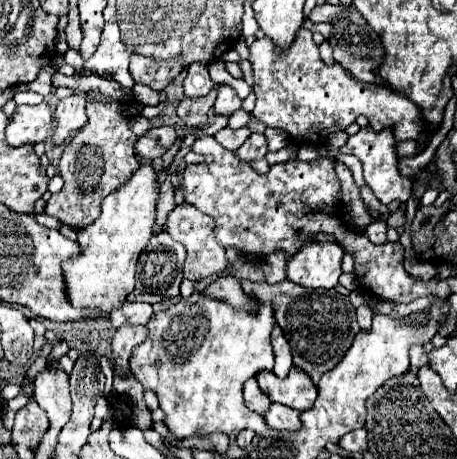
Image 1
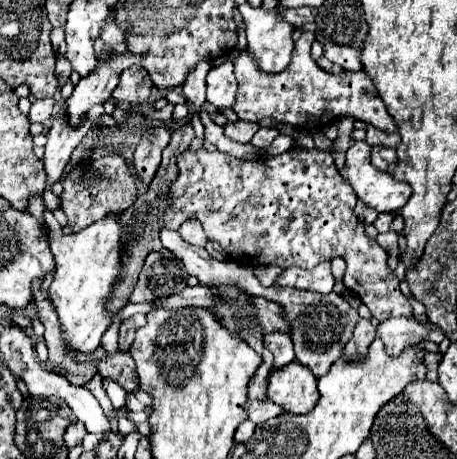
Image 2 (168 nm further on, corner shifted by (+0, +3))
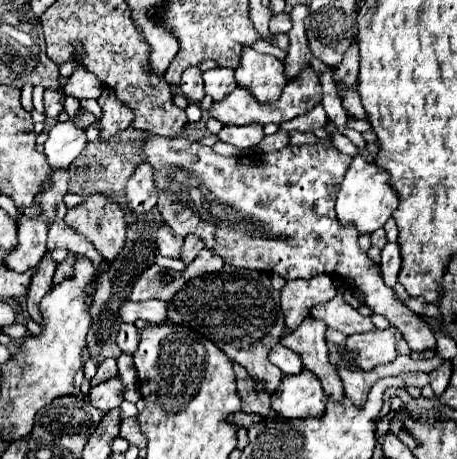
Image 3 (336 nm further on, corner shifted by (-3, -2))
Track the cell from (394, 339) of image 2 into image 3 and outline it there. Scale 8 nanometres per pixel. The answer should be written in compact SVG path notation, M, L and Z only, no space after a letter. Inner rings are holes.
M389 326L385 330L371 330L365 334L353 334L343 348L329 346L331 364L359 364L359 368L375 368L379 364L393 362L397 358L397 344L403 334Z

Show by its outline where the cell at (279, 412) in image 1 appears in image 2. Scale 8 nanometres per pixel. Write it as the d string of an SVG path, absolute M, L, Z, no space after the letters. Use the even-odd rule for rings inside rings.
M268 399L266 401L248 401L248 419L254 421L256 425L260 425L280 413L282 413L282 409Z

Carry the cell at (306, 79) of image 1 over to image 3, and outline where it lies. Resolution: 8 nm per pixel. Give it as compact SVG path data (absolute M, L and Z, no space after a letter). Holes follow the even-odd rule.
M307 66L305 70L301 70L293 80L287 82L287 86L283 88L283 94L279 100L275 102L259 102L249 88L243 88L243 86L237 86L235 92L231 92L231 96L227 96L227 100L223 102L215 102L213 104L213 110L209 112L213 118L221 120L223 124L231 126L231 124L237 124L237 126L245 126L245 124L281 124L285 120L291 120L295 116L301 116L301 114L307 114L309 110L313 110L317 104L321 104L323 100L323 92L321 92L321 84L319 84L319 78L315 74L315 70L311 66Z

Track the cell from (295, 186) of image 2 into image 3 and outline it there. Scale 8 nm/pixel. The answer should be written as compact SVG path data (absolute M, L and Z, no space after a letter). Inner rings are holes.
M149 136L143 148L143 156L155 168L155 184L159 190L157 208L165 220L165 224L179 236L195 234L205 246L219 254L225 264L259 270L259 272L275 272L285 280L293 278L313 278L315 274L339 274L349 278L351 284L365 294L365 304L373 314L381 314L389 320L391 326L399 328L411 350L421 352L427 348L435 348L435 336L425 324L425 320L409 310L379 276L379 264L375 264L367 252L357 244L355 226L343 226L335 214L335 196L339 192L339 184L351 164L351 156L341 154L335 148L323 146L287 146L281 152L257 154L253 156L219 156L211 148L191 142L187 138L163 138Z

